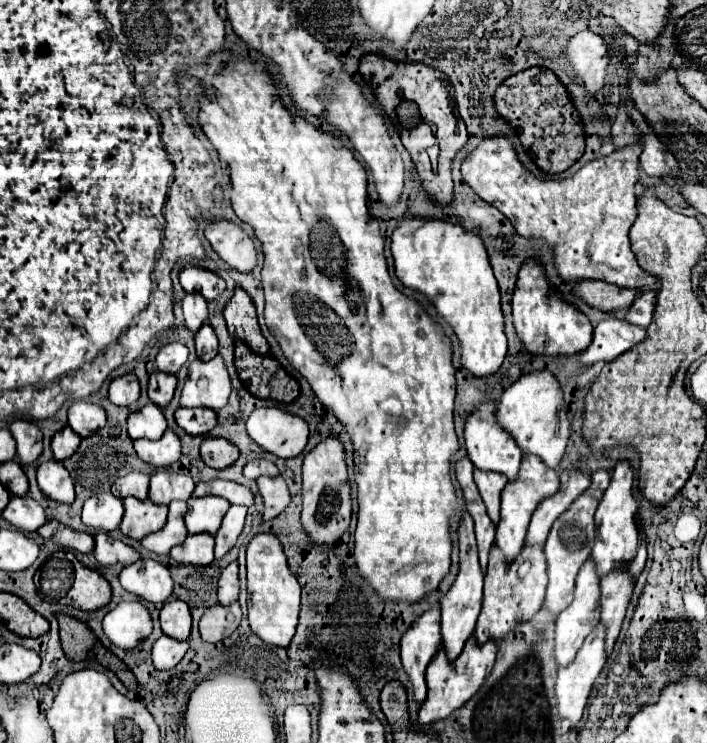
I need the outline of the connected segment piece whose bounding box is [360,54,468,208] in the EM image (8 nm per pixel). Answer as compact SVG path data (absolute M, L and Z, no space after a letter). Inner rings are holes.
M368 54L362 58L360 62L360 74L364 78L366 84L370 84L370 88L374 90L374 96L378 100L378 104L384 108L384 112L396 122L396 108L404 102L404 100L412 100L416 102L420 116L422 116L422 124L418 124L414 130L406 130L406 128L398 128L400 130L400 138L404 148L410 152L412 162L420 174L422 180L422 188L426 190L426 194L436 202L436 206L448 206L454 198L454 182L452 182L452 160L454 156L466 146L468 142L468 132L466 126L460 122L458 112L454 110L454 88L448 80L448 76L444 76L442 72L428 68L424 64L396 64L392 60ZM430 146L438 146L440 148L440 158L438 158L438 174L432 172L430 168L430 160L426 154L426 148Z

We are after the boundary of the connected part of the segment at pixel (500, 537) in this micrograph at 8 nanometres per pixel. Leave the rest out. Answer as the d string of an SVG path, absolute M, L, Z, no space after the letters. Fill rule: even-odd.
M524 456L522 458L522 468L518 474L518 480L512 482L512 486L506 486L502 490L502 510L500 510L500 524L496 528L496 540L494 546L498 546L506 558L506 562L514 562L524 546L524 538L526 538L526 530L528 530L528 522L532 512L538 508L538 504L550 496L554 496L558 492L560 480L556 476L554 470L548 470L548 466L544 466L540 462L540 458L532 458Z

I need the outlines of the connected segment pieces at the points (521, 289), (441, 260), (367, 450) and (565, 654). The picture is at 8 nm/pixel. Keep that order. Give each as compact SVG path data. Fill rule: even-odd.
M524 262L524 266L520 268L512 298L512 320L524 350L532 356L560 358L580 354L590 346L592 340L590 320L550 290L544 278L544 268L538 262Z
M406 216L392 234L392 254L398 280L432 300L436 312L450 324L460 342L464 370L476 378L496 374L506 356L504 318L498 282L480 238L460 226Z
M234 60L228 62L218 74L212 74L204 80L204 96L200 96L200 112L198 122L218 150L222 162L230 164L230 200L236 216L254 228L254 236L262 242L264 250L264 268L262 268L262 288L266 294L266 310L264 320L270 334L276 338L280 350L286 360L308 380L316 398L334 412L338 422L346 428L350 442L354 446L354 478L358 484L358 526L354 534L354 558L360 576L380 594L382 600L394 602L418 602L426 594L434 592L442 578L450 570L450 554L452 554L452 538L450 538L450 518L458 508L456 490L450 480L450 458L458 452L458 438L454 434L454 396L456 396L456 380L452 366L452 350L448 340L442 334L442 328L428 318L428 314L408 296L396 290L390 280L386 258L384 258L384 238L380 234L378 222L368 212L368 194L366 194L366 170L352 156L352 152L336 140L332 134L318 130L306 120L296 120L280 102L276 88L272 86L270 74L260 62Z
M588 560L588 562L580 568L580 572L578 572L578 578L576 578L576 592L574 592L572 604L570 604L564 612L560 612L560 616L558 616L558 620L556 620L556 646L554 646L554 654L556 654L556 662L558 662L560 668L572 664L572 660L574 660L578 648L582 646L584 638L596 628L598 618L600 618L598 600L600 600L600 580L596 578L592 560Z

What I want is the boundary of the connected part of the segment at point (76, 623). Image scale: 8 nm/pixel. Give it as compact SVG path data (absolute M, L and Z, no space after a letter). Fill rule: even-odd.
M58 614L58 624L60 624L60 642L64 654L70 660L86 660L92 648L98 644L92 630L84 622L64 614Z

